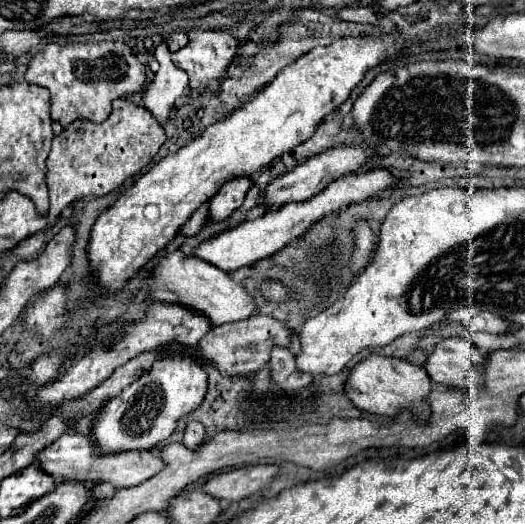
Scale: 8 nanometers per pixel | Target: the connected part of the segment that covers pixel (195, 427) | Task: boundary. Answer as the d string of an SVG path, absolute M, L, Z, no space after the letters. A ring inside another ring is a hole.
M187 422L183 432L183 444L187 444L187 448L195 448L205 440L205 428L199 422Z

